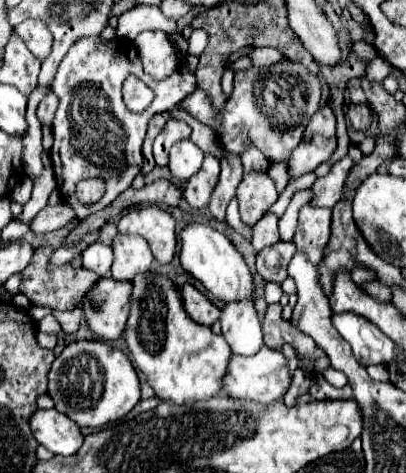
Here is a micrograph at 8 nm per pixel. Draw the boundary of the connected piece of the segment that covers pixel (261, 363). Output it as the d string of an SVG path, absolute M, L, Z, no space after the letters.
M263 345L259 353L251 357L241 357L237 353L231 357L227 365L227 373L223 377L223 393L231 395L233 399L245 399L245 401L257 401L269 405L273 401L279 401L287 393L289 383L291 383L291 373L285 355L281 351L273 351Z

